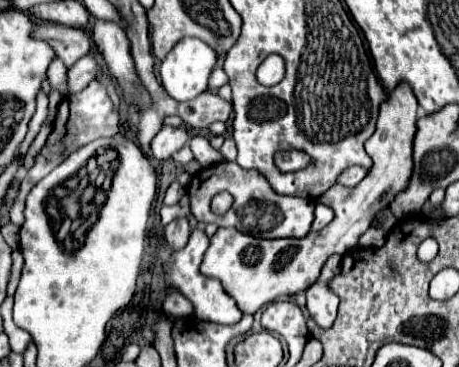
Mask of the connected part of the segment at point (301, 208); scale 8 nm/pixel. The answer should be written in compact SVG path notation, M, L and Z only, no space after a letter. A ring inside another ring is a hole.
M223 163L215 167L207 167L199 171L191 183L187 185L191 193L191 213L199 223L215 223L219 227L235 227L247 235L261 239L277 239L277 237L305 237L311 231L313 223L313 201L289 195L277 195L267 179L259 175L255 169L241 169L237 163ZM219 191L229 191L235 197L233 207L225 215L213 215L211 199Z

